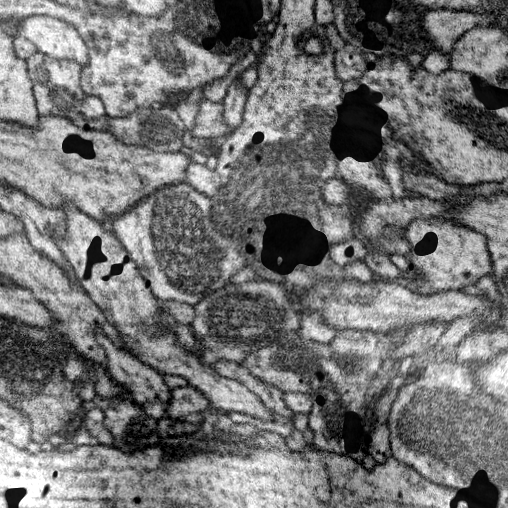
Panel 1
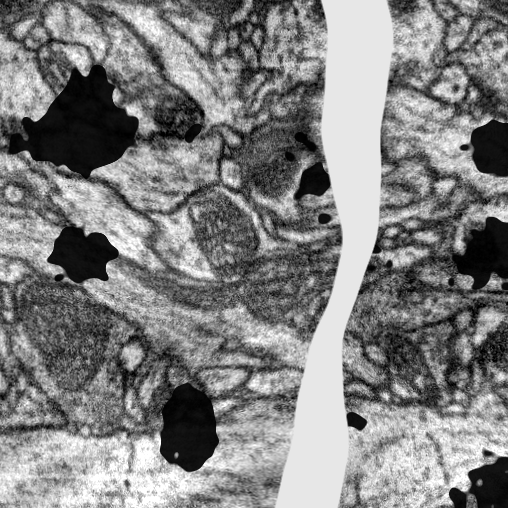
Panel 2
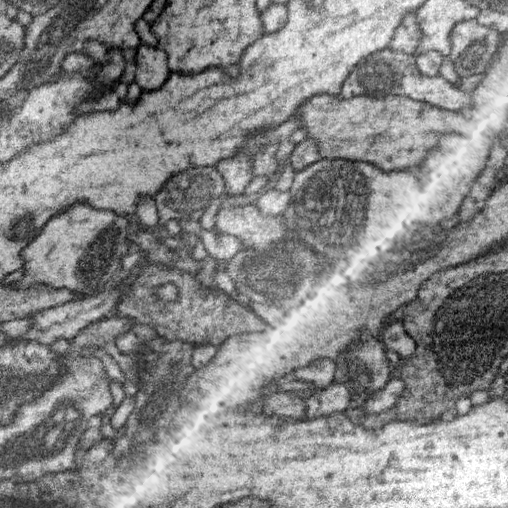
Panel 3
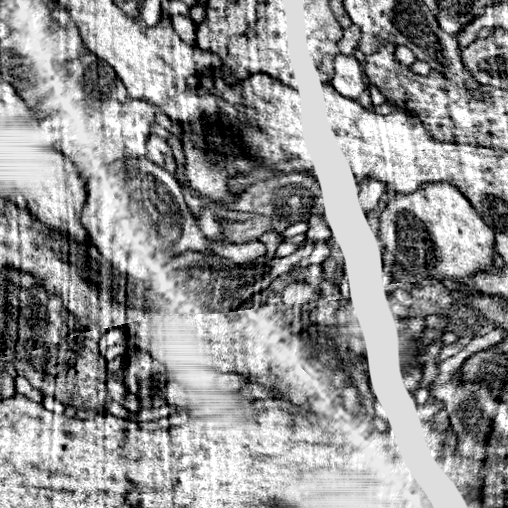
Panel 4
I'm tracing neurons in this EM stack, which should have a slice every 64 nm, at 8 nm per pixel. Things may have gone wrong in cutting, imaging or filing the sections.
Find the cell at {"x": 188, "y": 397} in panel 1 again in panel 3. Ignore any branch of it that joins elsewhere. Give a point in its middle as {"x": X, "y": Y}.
{"x": 321, "y": 372}

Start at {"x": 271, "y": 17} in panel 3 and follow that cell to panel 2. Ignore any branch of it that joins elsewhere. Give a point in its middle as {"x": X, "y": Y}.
{"x": 250, "y": 57}

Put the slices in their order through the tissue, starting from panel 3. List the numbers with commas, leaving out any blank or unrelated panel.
3, 4, 2, 1

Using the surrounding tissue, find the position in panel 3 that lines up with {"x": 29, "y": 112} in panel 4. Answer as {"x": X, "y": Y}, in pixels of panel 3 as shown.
{"x": 463, "y": 98}

